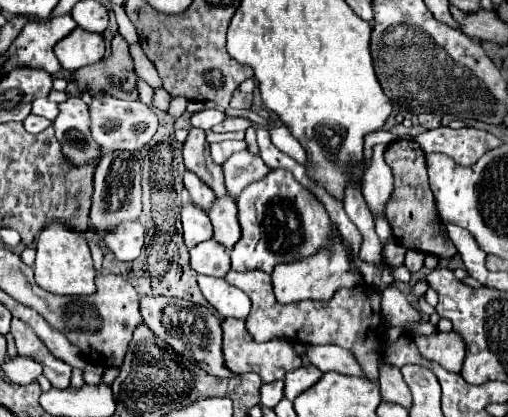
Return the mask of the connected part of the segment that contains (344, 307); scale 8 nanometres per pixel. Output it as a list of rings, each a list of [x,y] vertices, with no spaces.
[[[229,271],[225,281],[243,289],[251,297],[253,309],[245,323],[255,341],[271,341],[273,337],[285,335],[291,341],[305,345],[339,345],[351,351],[363,367],[367,379],[377,383],[381,359],[379,351],[385,333],[385,325],[381,319],[381,293],[377,289],[369,285],[357,285],[351,289],[341,287],[329,301],[299,301],[293,305],[279,305],[271,289],[271,277],[263,271]]]

